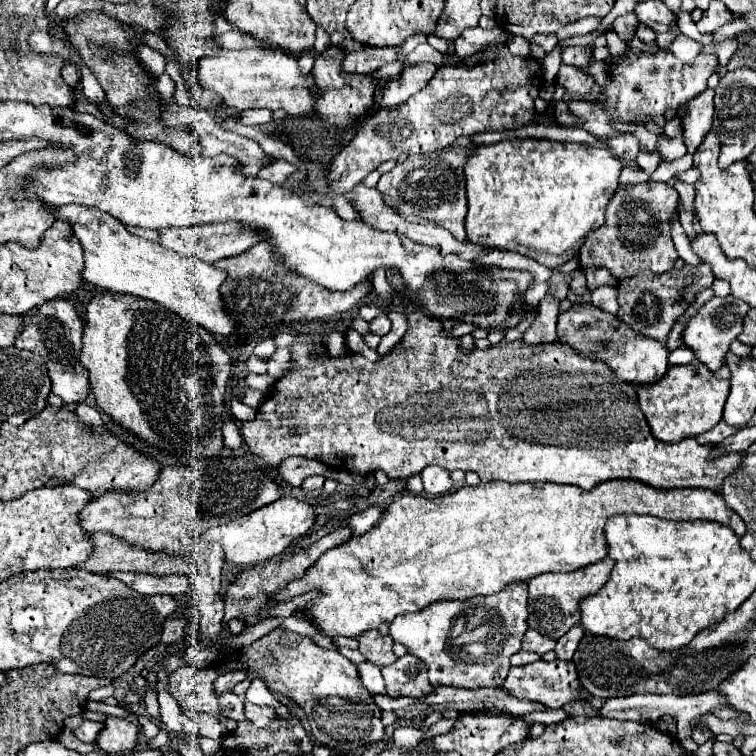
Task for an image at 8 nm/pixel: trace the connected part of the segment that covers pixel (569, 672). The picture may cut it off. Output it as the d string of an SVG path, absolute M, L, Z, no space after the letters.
M538 659L530 665L524 665L524 667L512 667L510 675L508 675L508 679L504 681L502 687L518 699L532 699L532 701L538 701L538 703L542 703L550 709L558 709L558 707L564 707L566 703L584 699L580 695L578 673L576 673L574 663L572 661L562 661L562 659L554 659L554 661Z

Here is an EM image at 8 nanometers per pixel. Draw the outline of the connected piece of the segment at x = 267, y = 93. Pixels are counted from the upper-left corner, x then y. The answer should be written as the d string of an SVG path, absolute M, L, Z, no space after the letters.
M222 49L214 57L204 57L198 67L198 81L216 91L226 107L244 109L284 109L288 115L302 117L314 111L318 97L312 75L304 75L298 67L298 59L282 49L244 49L230 51Z

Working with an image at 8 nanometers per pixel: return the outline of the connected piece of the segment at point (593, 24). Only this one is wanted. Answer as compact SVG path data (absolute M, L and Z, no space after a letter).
M588 17L588 19L582 19L582 21L576 21L572 25L566 25L562 27L556 35L560 39L566 39L566 37L572 37L572 35L586 35L586 33L592 33L600 27L600 19L598 17Z

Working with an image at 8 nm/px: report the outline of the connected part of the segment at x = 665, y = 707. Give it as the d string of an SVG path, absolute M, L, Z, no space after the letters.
M716 691L698 693L698 695L630 695L630 697L620 697L620 699L606 699L600 713L606 719L642 721L648 725L656 725L662 715L672 715L672 717L676 717L676 725L678 725L678 739L684 741L692 733L688 729L690 721L694 721L696 717L700 717L704 713L710 713L714 707L724 707L724 697Z

